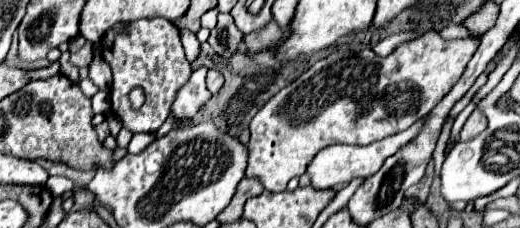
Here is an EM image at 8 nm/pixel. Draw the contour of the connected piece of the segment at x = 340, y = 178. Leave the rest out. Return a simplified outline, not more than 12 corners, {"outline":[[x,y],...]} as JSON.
{"outline":[[425,126],[369,146],[323,148],[307,166],[315,190],[373,176]]}

